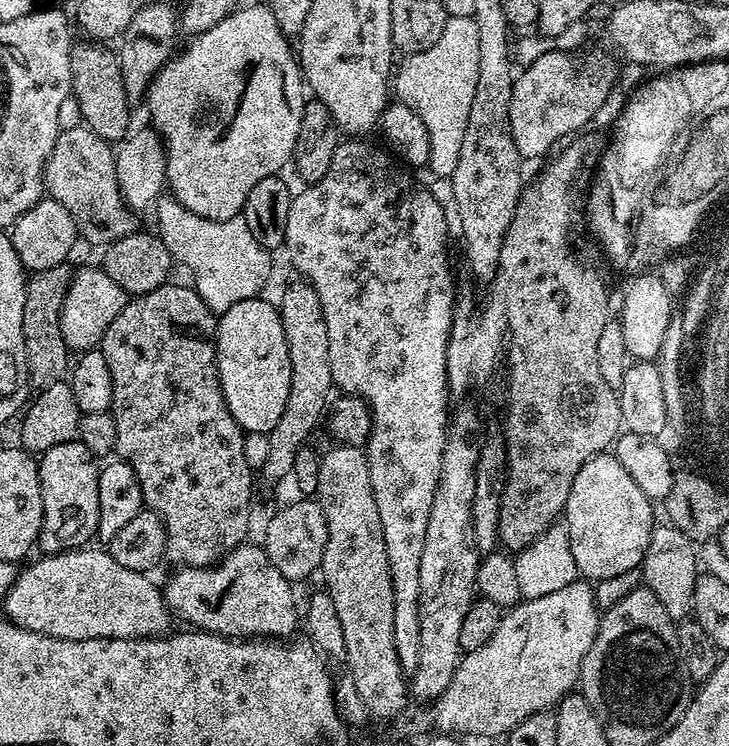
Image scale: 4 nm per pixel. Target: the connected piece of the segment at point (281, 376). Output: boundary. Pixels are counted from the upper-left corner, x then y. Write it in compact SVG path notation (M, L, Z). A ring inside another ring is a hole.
M253 298L234 302L234 306L219 313L216 322L216 365L226 406L238 426L244 429L245 433L272 432L274 426L278 426L278 418L282 418L282 410L286 410L292 377L286 334L282 330L280 314L275 303L267 304L264 298Z

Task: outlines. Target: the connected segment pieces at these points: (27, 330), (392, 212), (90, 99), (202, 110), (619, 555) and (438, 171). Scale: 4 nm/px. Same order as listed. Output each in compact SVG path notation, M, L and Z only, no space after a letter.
M67 263L50 266L27 277L26 306L22 306L22 338L26 346L28 382L36 390L64 380L70 368L70 349L62 338L60 325L62 302L66 298L66 290L70 286L73 274L73 269L68 267Z
M348 138L345 139L334 150L334 158L330 158L330 170L326 170L326 175L323 178L318 178L318 182L301 187L301 192L297 191L290 202L290 214L286 217L286 238L284 244L288 248L288 256L292 259L292 264L301 272L303 279L311 284L312 289L318 294L318 302L322 302L322 318L326 318L326 334L330 338L330 374L332 375L333 385L341 393L350 396L361 396L367 404L369 410L372 411L372 432L368 435L368 443L366 445L366 455L368 457L368 469L370 470L370 486L374 490L374 502L378 506L378 518L382 518L382 534L386 542L386 562L390 562L390 582L392 583L392 637L394 638L394 650L398 650L398 662L402 666L402 670L406 674L410 674L418 666L418 653L420 651L420 632L422 626L418 619L418 606L420 605L420 595L422 594L422 546L426 546L426 522L430 522L430 506L434 502L434 490L438 486L438 478L440 477L440 467L442 466L442 454L444 453L444 438L448 431L448 421L450 419L450 407L448 408L448 399L450 393L448 391L448 375L446 374L446 350L448 349L448 339L450 338L450 330L452 329L452 311L456 309L458 293L452 285L452 268L448 265L448 243L450 237L448 227L446 226L446 217L442 212L442 208L435 201L434 194L428 186L420 185L414 177L408 172L403 172L386 153L380 148L375 148L372 144L367 144L369 141L364 138Z
M100 42L73 43L70 54L70 95L78 102L81 121L94 134L109 142L119 142L129 135L128 107L130 101L122 82L122 66L117 53Z
M252 4L249 8L237 7L235 12L229 12L225 20L218 22L218 26L206 30L189 44L192 45L184 53L181 51L179 54L173 55L172 59L164 65L164 69L154 77L148 88L146 105L148 104L148 112L152 115L150 124L155 131L162 134L166 141L166 155L168 157L166 184L171 195L175 196L178 202L182 202L182 206L186 206L186 210L190 210L202 218L229 220L243 213L244 203L250 190L254 190L254 186L258 186L258 182L262 182L262 178L277 175L281 171L279 168L284 163L287 165L291 161L292 151L298 142L298 130L302 126L302 114L306 103L306 85L300 71L297 53L294 51L293 45L292 48L288 45L291 44L289 37L285 36L284 31L278 26L271 7L264 5L263 8L260 4Z
M615 455L590 458L590 462L578 470L578 478L574 478L574 486L570 486L562 513L577 573L585 581L595 582L639 569L654 529L652 508L653 501L642 494L638 482L626 474L626 466L622 466Z
M449 16L447 22L442 26L442 34L438 38L438 42L434 42L434 46L430 46L421 52L414 52L403 57L404 65L397 67L394 72L394 92L398 95L399 103L410 107L416 112L418 118L425 124L426 134L429 135L429 160L427 162L427 171L432 171L433 177L449 177L454 174L454 170L458 166L458 154L462 154L462 138L466 135L466 122L470 122L470 105L474 103L474 90L478 86L478 26L472 20L471 16L466 18L458 18L457 16Z

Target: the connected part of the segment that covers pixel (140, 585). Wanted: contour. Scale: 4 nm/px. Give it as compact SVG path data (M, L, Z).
M92 547L41 555L41 560L34 561L25 572L23 569L14 586L10 586L10 594L2 601L3 615L19 628L59 640L138 640L165 635L169 631L170 609L161 585L155 584L151 575L118 566L107 550L99 552Z

